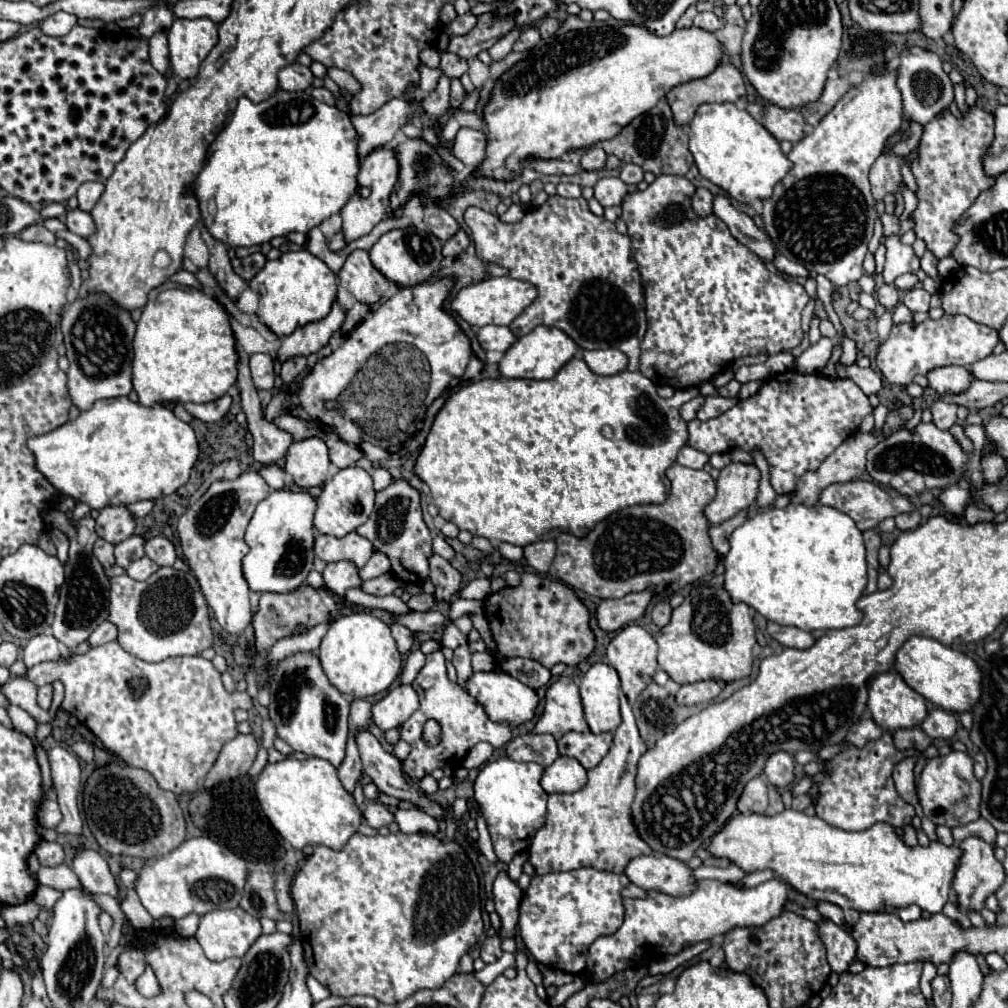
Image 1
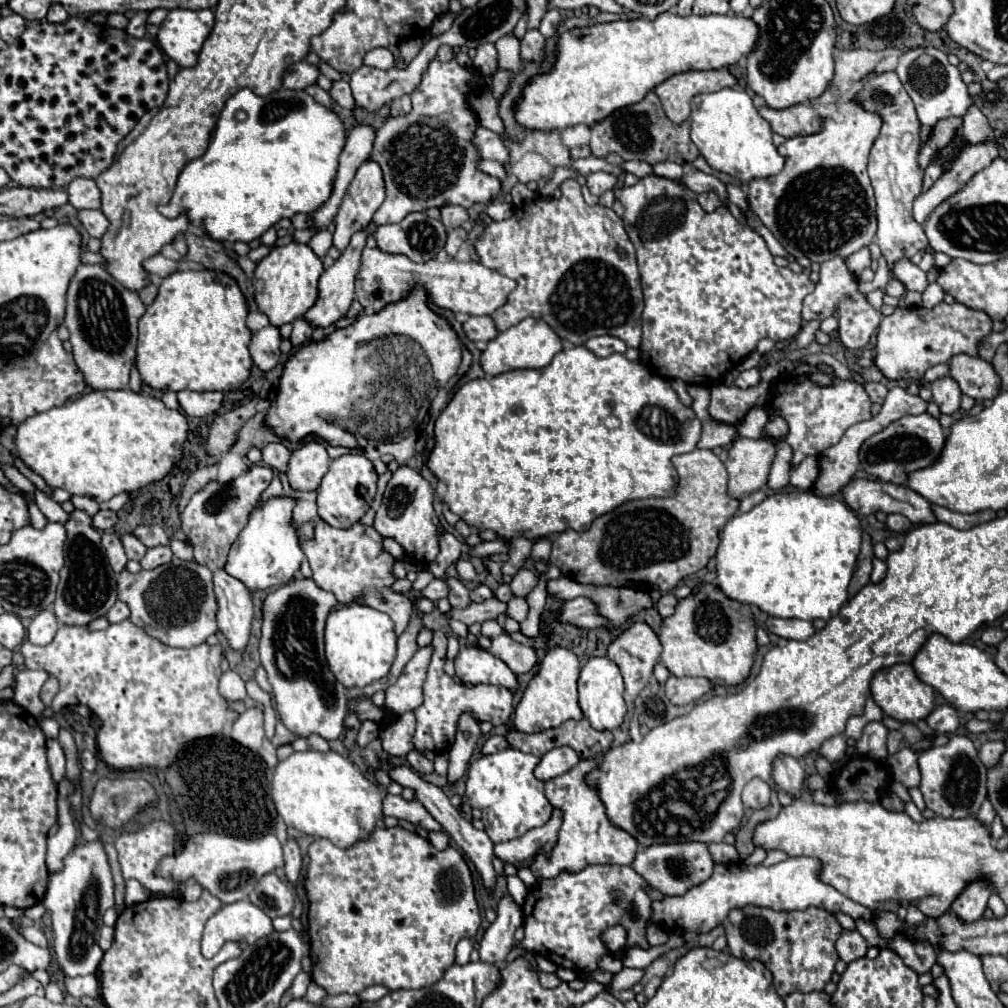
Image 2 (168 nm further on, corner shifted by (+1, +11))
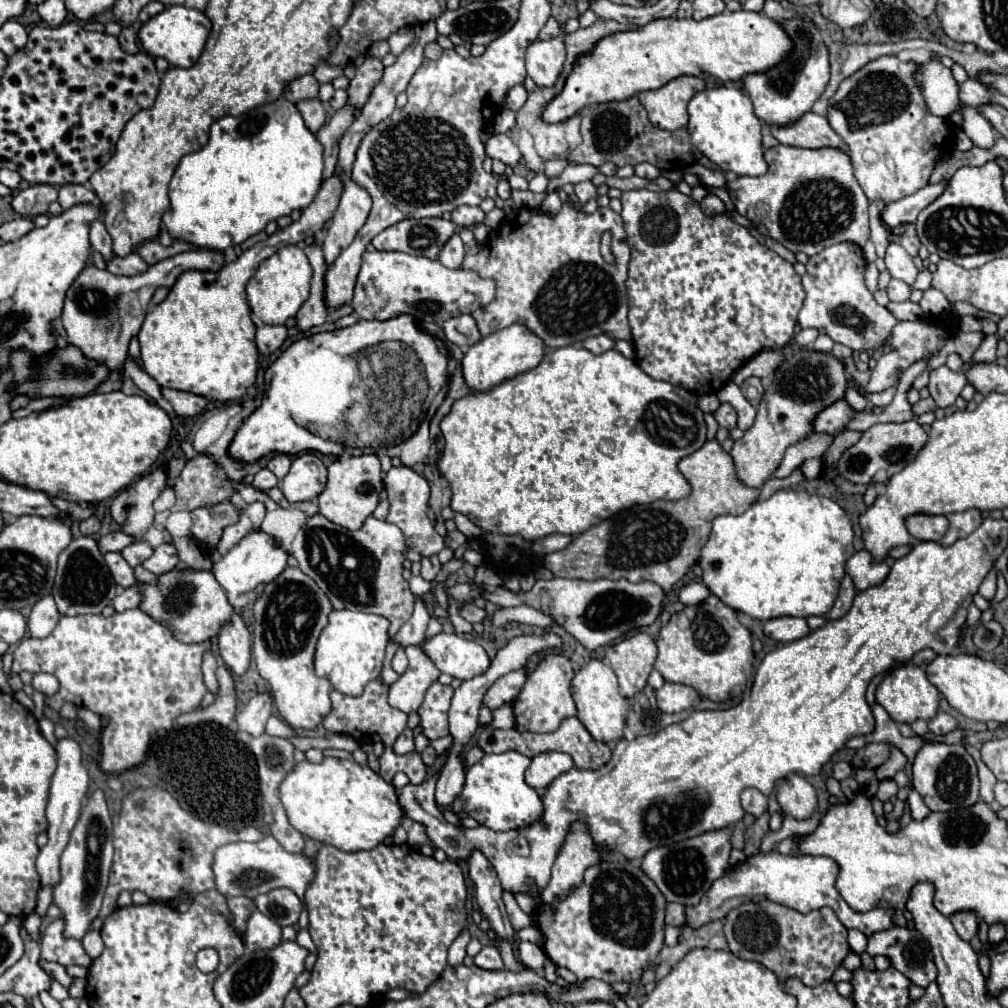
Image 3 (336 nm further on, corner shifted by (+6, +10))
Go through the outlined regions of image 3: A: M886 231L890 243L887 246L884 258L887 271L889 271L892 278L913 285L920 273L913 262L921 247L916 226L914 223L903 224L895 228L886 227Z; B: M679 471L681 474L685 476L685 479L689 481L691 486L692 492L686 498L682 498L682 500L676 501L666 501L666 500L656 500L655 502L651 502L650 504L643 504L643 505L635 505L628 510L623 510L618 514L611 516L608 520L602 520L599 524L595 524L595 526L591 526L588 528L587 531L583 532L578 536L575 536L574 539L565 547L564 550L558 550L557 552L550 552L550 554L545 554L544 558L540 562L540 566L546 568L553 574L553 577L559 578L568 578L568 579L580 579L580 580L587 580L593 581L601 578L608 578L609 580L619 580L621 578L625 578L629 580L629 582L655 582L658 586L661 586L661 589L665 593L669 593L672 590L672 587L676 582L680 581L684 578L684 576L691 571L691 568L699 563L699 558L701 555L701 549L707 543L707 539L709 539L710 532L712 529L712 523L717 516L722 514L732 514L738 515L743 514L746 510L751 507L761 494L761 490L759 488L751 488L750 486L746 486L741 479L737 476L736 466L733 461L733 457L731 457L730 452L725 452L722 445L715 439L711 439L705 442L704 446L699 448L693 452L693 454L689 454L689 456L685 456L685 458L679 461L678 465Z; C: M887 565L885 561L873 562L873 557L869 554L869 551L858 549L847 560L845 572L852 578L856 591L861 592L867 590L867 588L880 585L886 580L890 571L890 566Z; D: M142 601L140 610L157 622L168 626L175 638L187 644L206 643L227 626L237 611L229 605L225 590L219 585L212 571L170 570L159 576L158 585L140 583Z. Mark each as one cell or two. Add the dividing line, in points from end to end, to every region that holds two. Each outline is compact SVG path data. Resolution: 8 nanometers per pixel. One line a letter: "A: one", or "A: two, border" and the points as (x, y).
A: two, border (889, 242), (899, 243), (913, 257)
B: one
C: one
D: one

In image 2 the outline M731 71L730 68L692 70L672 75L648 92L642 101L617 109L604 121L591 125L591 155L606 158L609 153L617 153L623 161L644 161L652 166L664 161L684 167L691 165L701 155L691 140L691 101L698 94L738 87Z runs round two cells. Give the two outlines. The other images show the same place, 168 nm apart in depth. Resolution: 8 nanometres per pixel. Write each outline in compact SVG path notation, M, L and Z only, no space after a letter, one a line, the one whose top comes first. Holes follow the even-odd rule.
M732 69L692 70L672 75L656 86L654 92L662 102L668 119L674 124L689 120L691 101L698 94L738 87Z
M654 90L634 105L617 109L604 121L590 126L591 155L606 158L609 153L617 153L623 161L644 161L654 166L655 163L672 161L684 167L691 165L701 153L691 140L691 120L674 124L664 112L662 102Z

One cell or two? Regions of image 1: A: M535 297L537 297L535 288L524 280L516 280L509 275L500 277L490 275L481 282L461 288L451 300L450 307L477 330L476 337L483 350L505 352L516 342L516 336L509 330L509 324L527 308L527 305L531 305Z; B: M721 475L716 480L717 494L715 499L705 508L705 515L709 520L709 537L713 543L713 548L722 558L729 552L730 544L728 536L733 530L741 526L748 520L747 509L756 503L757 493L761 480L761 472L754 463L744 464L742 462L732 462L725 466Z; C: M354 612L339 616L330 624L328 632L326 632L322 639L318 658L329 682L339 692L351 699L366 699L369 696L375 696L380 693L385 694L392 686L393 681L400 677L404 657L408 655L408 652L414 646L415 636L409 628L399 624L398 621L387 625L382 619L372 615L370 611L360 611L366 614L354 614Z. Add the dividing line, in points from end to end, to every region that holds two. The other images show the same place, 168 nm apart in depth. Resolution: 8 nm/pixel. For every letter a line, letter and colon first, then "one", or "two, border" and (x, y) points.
A: two, border (507, 327), (502, 324), (488, 324), (479, 326), (476, 329)
B: two, border (746, 509), (740, 509), (721, 523), (710, 525)
C: two, border (389, 625), (388, 628), (396, 648), (404, 656)

